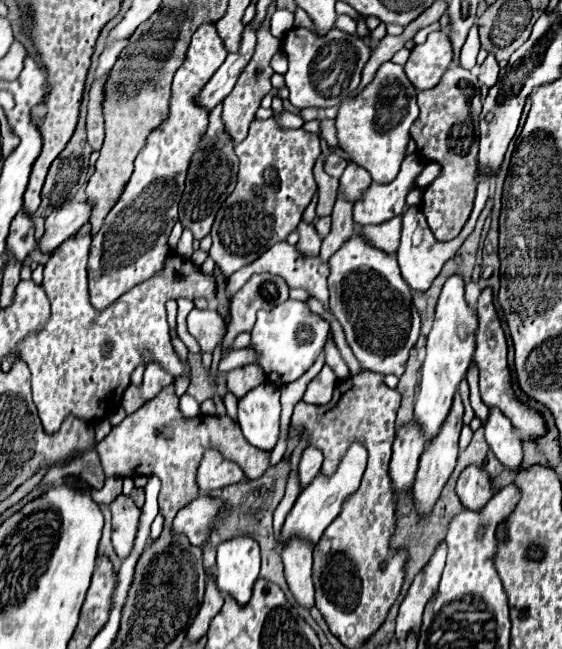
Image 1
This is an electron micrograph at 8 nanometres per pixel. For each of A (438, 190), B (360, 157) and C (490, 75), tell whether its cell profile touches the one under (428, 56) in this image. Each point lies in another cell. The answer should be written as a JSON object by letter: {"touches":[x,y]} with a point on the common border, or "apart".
{"A":{"touches":[440,80]},"B":{"touches":[408,78]},"C":"apart"}

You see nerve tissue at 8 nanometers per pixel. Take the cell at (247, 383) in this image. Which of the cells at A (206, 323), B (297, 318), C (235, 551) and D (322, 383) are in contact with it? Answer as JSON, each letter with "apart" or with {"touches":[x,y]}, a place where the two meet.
{"A":"apart","B":{"touches":[261,370]},"C":"apart","D":"apart"}

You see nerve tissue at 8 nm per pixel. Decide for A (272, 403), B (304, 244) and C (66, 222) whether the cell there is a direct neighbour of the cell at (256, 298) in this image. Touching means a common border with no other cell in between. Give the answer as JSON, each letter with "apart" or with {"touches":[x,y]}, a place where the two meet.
{"A":"apart","B":"apart","C":"apart"}

